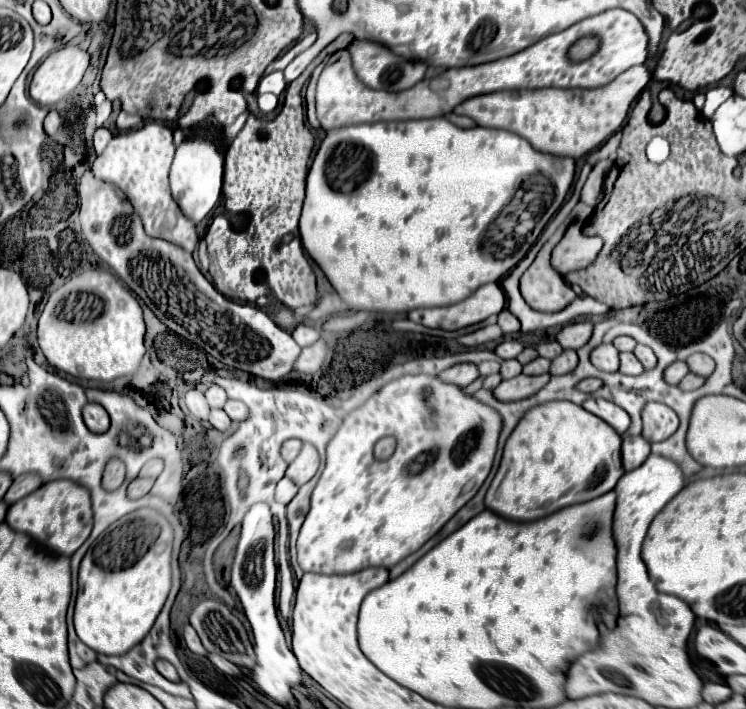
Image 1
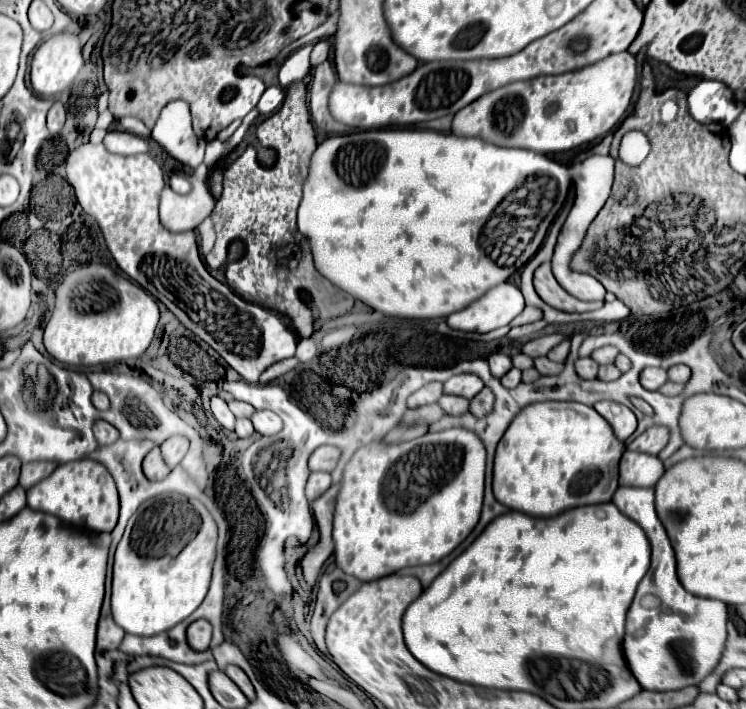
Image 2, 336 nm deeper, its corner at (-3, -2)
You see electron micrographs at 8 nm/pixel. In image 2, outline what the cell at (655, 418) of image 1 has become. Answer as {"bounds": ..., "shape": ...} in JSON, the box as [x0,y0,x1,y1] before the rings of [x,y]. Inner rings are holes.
{"bounds":[627,427,667,455],"shape":[[[651,427],[645,433],[641,433],[637,439],[633,439],[627,445],[627,449],[657,455],[665,445],[667,445],[667,429],[665,427]]]}

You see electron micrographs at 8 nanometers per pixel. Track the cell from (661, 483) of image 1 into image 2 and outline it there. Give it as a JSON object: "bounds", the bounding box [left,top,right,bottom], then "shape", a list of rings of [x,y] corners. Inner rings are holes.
{"bounds":[613,487,727,691],"shape":[[[619,487],[613,495],[613,503],[619,507],[621,513],[625,513],[629,519],[633,519],[637,525],[643,527],[649,543],[651,543],[651,567],[643,581],[637,587],[637,595],[633,599],[633,605],[626,615],[625,641],[623,641],[623,653],[627,659],[627,665],[631,673],[637,677],[643,689],[653,691],[670,691],[681,687],[697,686],[695,677],[689,669],[689,657],[685,653],[685,643],[681,643],[679,633],[671,629],[671,615],[691,615],[691,609],[721,609],[721,625],[719,625],[719,637],[727,635],[727,605],[717,599],[701,599],[683,589],[675,575],[675,555],[673,547],[669,543],[669,537],[657,519],[655,513],[655,495],[653,489],[645,487]]]}

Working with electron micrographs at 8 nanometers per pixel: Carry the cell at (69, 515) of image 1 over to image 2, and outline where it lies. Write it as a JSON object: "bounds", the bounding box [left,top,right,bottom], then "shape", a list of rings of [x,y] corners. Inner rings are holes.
{"bounds":[27,459,119,531],"shape":[[[77,459],[59,465],[47,479],[27,491],[27,505],[35,511],[51,513],[65,523],[83,525],[91,531],[113,531],[119,517],[119,497],[111,473],[93,459]]]}

